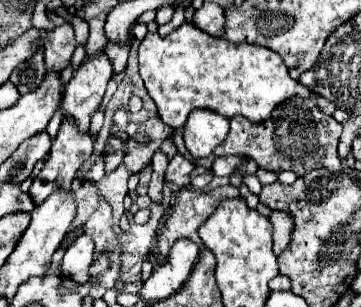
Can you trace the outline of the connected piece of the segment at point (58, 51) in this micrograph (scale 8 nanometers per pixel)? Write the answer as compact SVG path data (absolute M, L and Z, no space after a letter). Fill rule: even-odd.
M62 24L56 26L54 30L48 32L48 40L46 40L46 50L44 50L44 64L46 64L46 74L50 72L62 72L72 54L74 54L74 30L70 24Z

